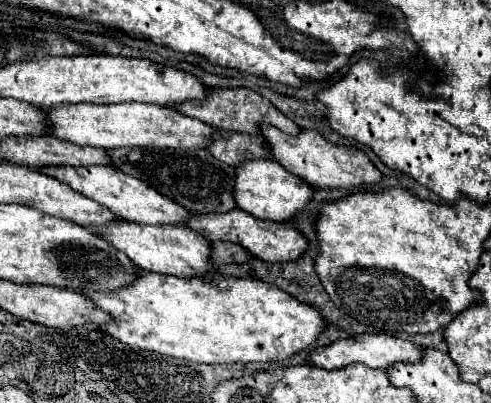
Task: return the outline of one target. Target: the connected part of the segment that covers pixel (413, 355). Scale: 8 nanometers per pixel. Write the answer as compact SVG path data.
M360 334L360 336L350 336L350 338L344 338L344 340L336 340L328 346L314 348L310 352L308 362L312 366L326 368L326 370L344 368L352 362L360 362L368 368L388 368L394 362L418 362L420 356L422 356L422 350L408 340L400 340L400 338L394 338L394 336L388 336L388 334Z

